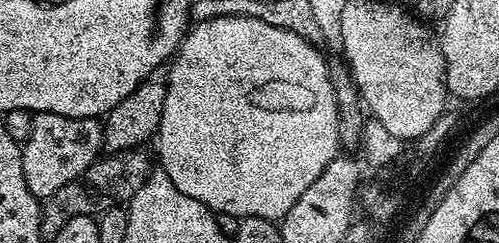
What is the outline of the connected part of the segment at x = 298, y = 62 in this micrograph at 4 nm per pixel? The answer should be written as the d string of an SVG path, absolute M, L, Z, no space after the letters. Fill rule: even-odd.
M217 17L216 19L208 19L207 21L199 21L191 24L186 30L186 36L182 39L182 44L178 46L177 53L174 54L168 65L166 74L166 94L164 95L164 111L160 119L160 127L156 134L156 142L158 141L158 157L156 153L156 161L160 164L161 172L166 174L168 180L176 186L180 191L184 191L184 195L192 195L192 199L196 199L200 203L204 203L216 215L219 213L227 213L236 218L259 217L260 219L268 219L269 221L281 222L283 217L288 215L288 211L292 211L292 207L296 203L296 199L300 199L300 195L304 195L304 191L308 191L308 187L312 187L312 183L316 183L316 179L320 179L320 175L324 171L324 167L328 167L328 163L332 163L334 158L339 156L340 146L338 144L338 104L336 103L336 95L332 83L328 79L328 67L326 66L327 58L322 57L323 50L314 46L304 39L300 39L300 35L296 35L292 31L288 31L284 27L271 27L268 23L260 23L260 19L255 17Z

